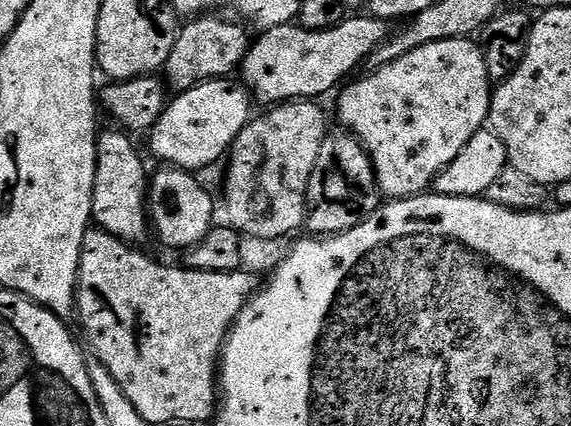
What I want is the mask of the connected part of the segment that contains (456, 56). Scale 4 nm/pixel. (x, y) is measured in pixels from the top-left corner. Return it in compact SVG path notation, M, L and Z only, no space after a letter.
M471 38L434 41L368 74L372 75L361 74L356 77L361 79L353 78L339 92L336 111L344 126L341 128L355 135L368 151L381 196L394 200L425 194L435 184L436 175L442 173L458 153L462 153L466 141L470 141L474 133L485 130L488 123L494 83L486 73L484 52Z

